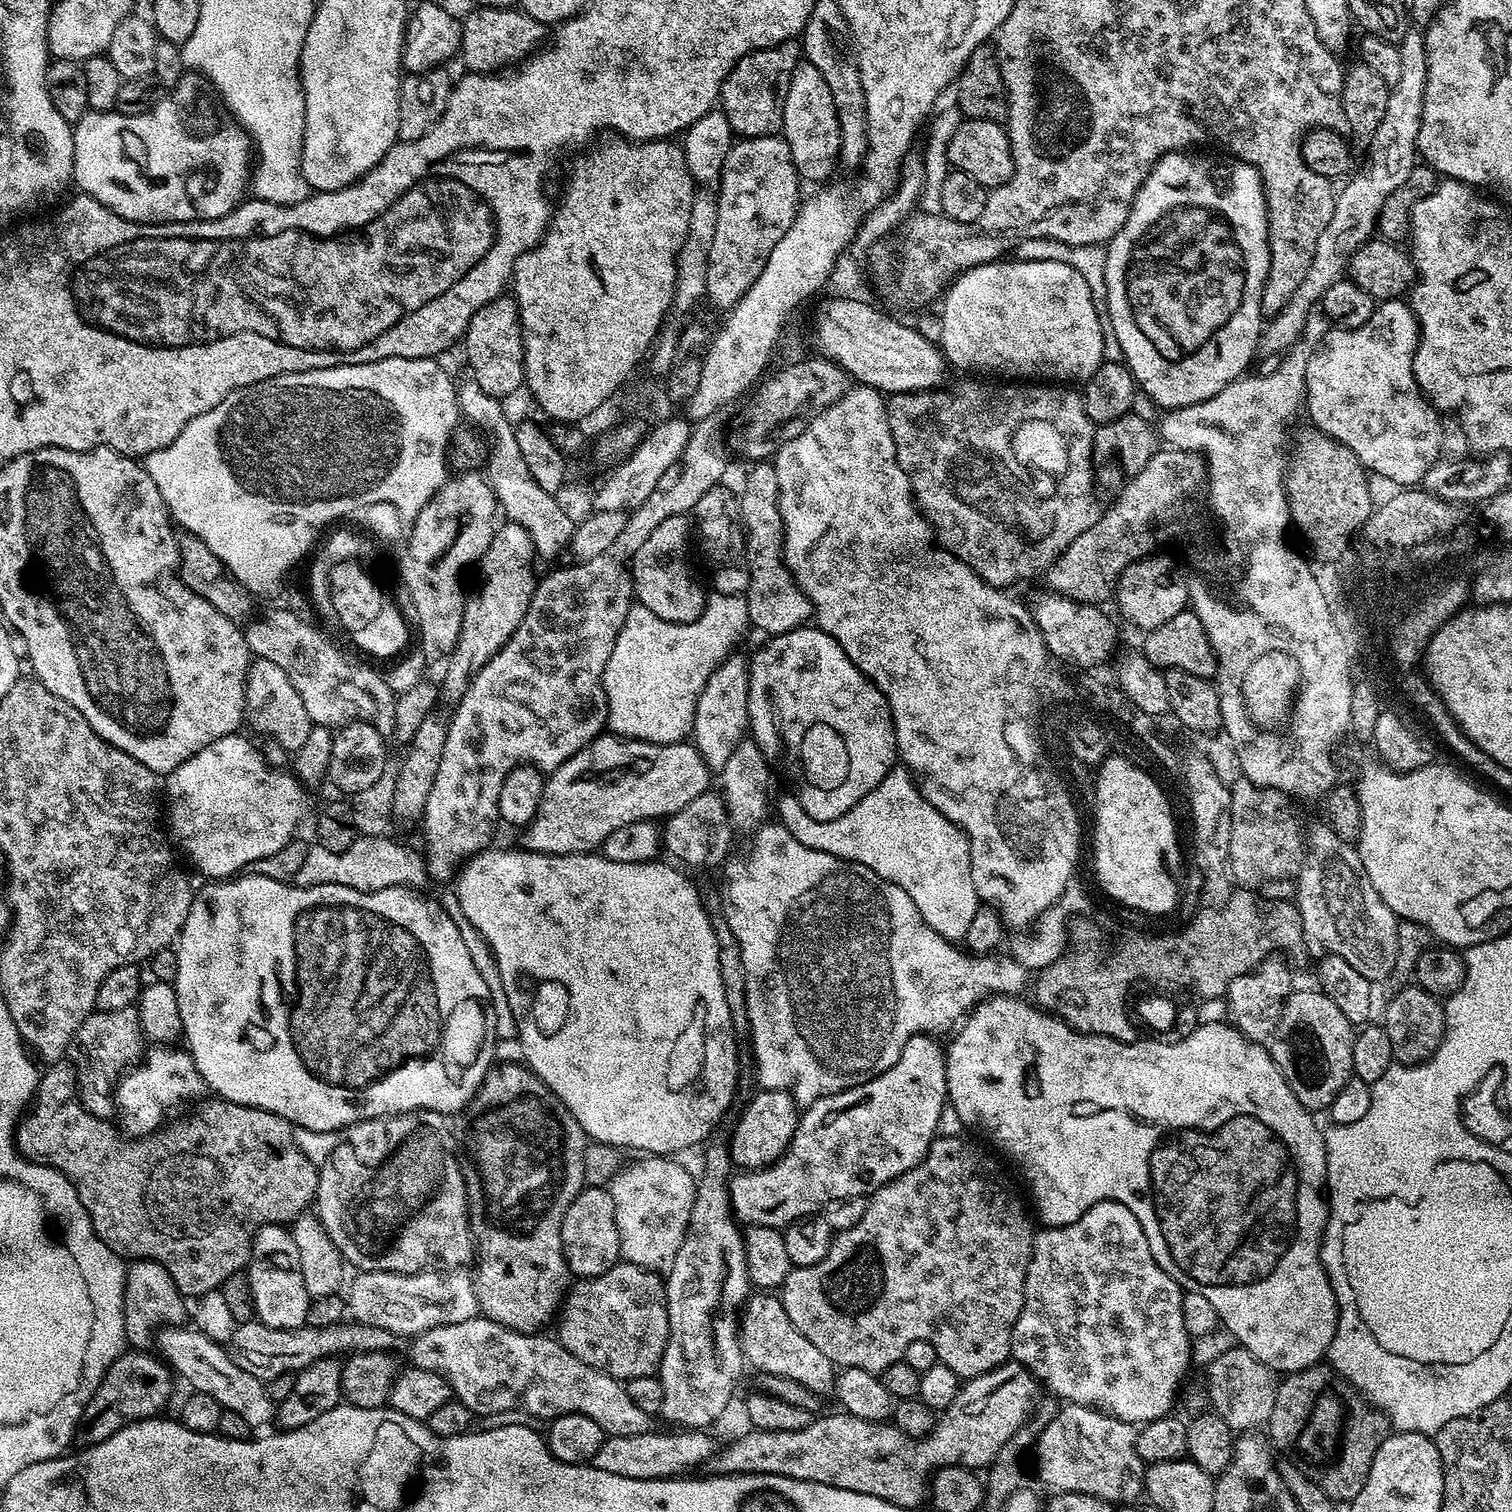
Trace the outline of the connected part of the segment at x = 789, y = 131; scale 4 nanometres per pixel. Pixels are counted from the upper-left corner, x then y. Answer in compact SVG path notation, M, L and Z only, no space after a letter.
M807 62L797 63L790 78L790 90L784 99L784 126L782 129L784 141L790 146L790 154L797 172L805 181L827 181L835 168L838 168L840 158L840 127L834 110L834 98L830 98L830 86L826 86L826 78L814 70L814 66Z

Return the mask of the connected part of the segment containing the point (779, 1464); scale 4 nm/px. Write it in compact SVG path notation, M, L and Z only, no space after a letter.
M1007 1362L998 1365L994 1370L984 1373L981 1376L969 1379L967 1383L961 1387L960 1392L954 1398L954 1402L950 1402L950 1406L945 1412L939 1413L936 1425L932 1428L932 1433L929 1436L908 1436L902 1430L896 1428L895 1423L892 1422L877 1422L874 1420L863 1420L857 1416L852 1416L843 1410L836 1410L833 1416L821 1415L819 1418L813 1419L811 1424L806 1425L802 1430L794 1430L793 1432L758 1432L755 1430L748 1430L745 1436L740 1436L737 1440L732 1440L728 1445L721 1447L719 1451L708 1459L706 1465L709 1473L718 1476L757 1476L758 1474L766 1474L767 1476L789 1476L795 1480L809 1480L815 1484L825 1484L826 1486L834 1486L842 1490L854 1490L858 1494L870 1494L882 1498L891 1504L902 1506L906 1510L916 1508L920 1503L925 1503L926 1493L930 1488L930 1477L938 1468L949 1468L955 1464L962 1468L971 1468L973 1470L980 1470L980 1467L991 1465L996 1460L999 1452L1002 1450L1005 1442L1011 1438L1019 1428L1023 1428L1026 1421L1029 1419L1030 1413L1033 1411L1034 1405L1037 1403L1036 1388L1038 1389L1038 1381L1028 1369L1015 1362Z

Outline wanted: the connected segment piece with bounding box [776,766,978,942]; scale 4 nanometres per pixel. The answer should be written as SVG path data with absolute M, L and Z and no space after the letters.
M903 766L892 767L886 778L882 778L882 782L878 782L878 786L874 786L874 790L866 794L866 798L862 798L854 807L846 810L846 814L833 820L811 820L791 794L785 794L777 802L776 812L780 815L777 816L779 823L790 830L790 834L794 834L794 838L798 838L802 846L834 854L838 858L849 860L851 864L866 866L886 882L906 890L906 894L910 894L910 902L918 906L918 914L922 914L926 923L938 934L942 934L942 938L953 942L965 939L978 907L976 887L970 870L972 852L968 848L968 836L957 824L951 824L937 808L930 806L909 769Z

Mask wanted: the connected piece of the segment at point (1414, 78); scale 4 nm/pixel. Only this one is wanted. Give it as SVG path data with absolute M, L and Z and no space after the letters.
M1409 30L1399 46L1402 74L1399 75L1398 82L1391 85L1390 102L1386 102L1382 126L1378 126L1374 138L1367 145L1368 165L1360 173L1357 171L1347 181L1349 184L1344 189L1339 189L1334 214L1330 214L1330 222L1326 230L1322 230L1318 246L1314 246L1310 270L1306 270L1306 278L1302 278L1298 290L1294 290L1294 298L1286 302L1281 312L1267 321L1266 331L1261 335L1258 345L1261 353L1283 353L1299 338L1306 328L1304 319L1312 304L1319 305L1323 301L1326 290L1330 290L1330 286L1345 275L1353 254L1364 243L1373 239L1386 198L1404 186L1406 178L1410 178L1418 163L1416 143L1420 133L1420 119L1424 116L1424 98L1428 91L1428 55L1424 45L1424 32Z

